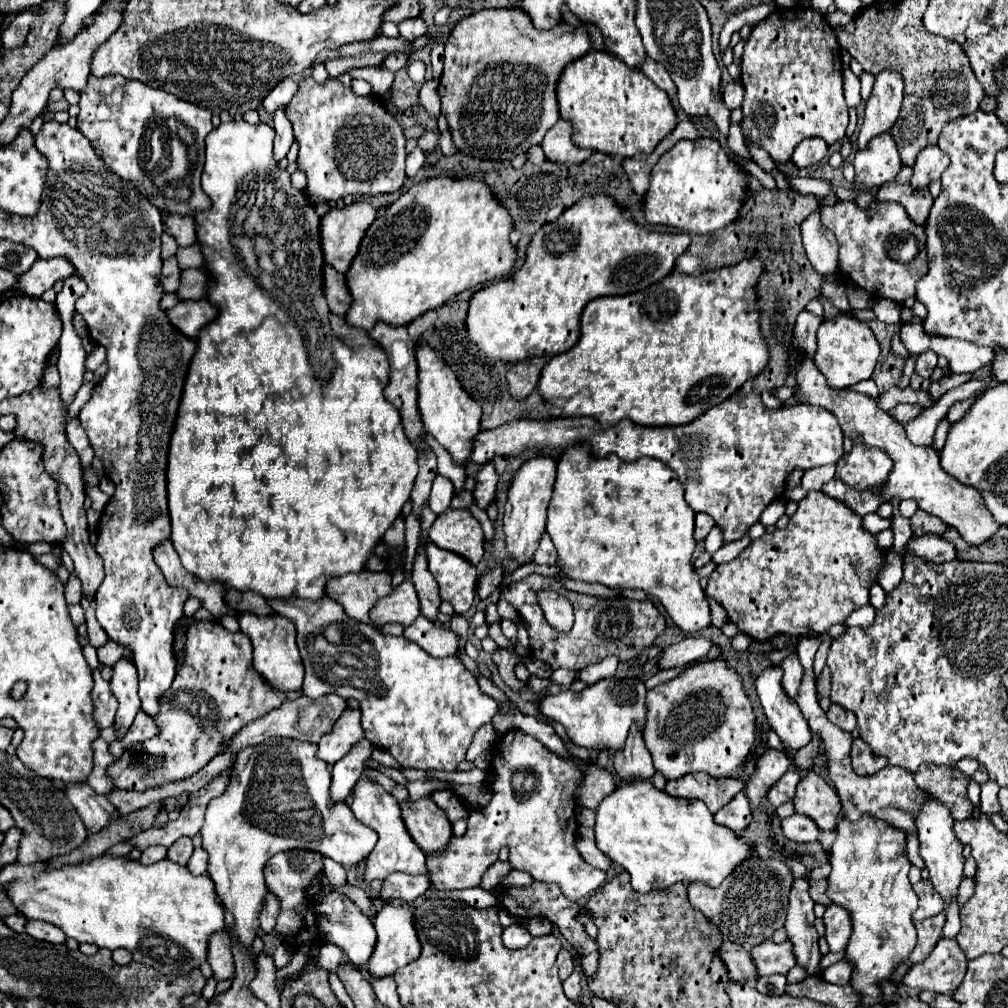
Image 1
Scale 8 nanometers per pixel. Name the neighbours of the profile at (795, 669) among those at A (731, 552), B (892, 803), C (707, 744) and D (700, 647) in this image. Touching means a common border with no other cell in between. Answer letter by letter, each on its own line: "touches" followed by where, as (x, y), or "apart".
A: apart
B: touches (802, 677)
C: apart
D: apart

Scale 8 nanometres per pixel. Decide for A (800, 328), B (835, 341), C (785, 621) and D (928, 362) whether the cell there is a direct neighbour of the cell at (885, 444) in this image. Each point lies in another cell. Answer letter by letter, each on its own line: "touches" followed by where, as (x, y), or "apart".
A: touches (800, 347)
B: touches (825, 377)
C: touches (842, 502)
D: apart

